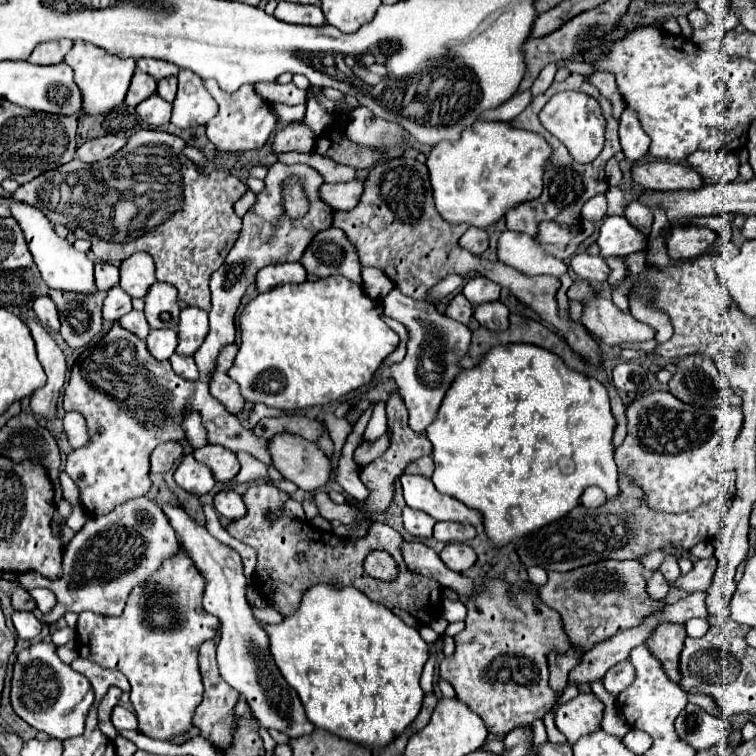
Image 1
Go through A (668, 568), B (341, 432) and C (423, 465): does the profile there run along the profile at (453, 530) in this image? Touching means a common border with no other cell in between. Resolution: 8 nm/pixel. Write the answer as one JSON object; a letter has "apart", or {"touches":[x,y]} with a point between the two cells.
{"A":"apart","B":"apart","C":"apart"}

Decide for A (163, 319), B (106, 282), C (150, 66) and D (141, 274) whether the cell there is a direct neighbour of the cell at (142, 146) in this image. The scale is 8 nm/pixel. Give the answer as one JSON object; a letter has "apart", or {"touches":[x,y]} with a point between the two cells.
{"A":{"touches":[174,288]},"B":{"touches":[106,262]},"C":"apart","D":{"touches":[150,256]}}

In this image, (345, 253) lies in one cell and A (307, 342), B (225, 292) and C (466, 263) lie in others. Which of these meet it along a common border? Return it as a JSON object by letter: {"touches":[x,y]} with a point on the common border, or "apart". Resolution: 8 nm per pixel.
{"A":{"touches":[342,276]},"B":{"touches":[311,241]},"C":{"touches":[350,242]}}

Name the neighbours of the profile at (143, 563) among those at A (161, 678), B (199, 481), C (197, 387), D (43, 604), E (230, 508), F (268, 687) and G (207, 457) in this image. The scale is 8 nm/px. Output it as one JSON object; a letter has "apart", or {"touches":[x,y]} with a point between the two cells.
{"A":{"touches":[131,590]},"B":"apart","C":{"touches":[117,506]},"D":{"touches":[51,591]},"E":"apart","F":{"touches":[170,524]},"G":"apart"}

